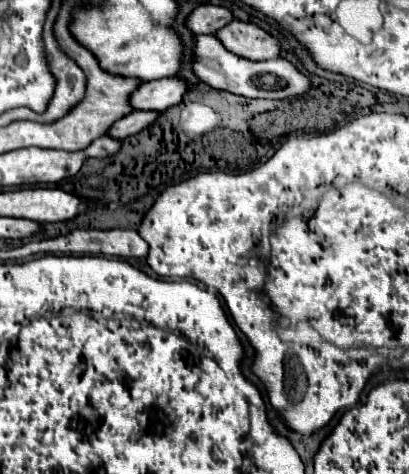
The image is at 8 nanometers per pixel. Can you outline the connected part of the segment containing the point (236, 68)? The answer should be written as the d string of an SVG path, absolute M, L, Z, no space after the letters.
M210 34L194 36L194 64L192 72L200 82L214 90L224 90L230 94L246 96L246 98L288 98L304 94L310 88L310 76L302 74L292 62L274 58L268 62L252 62L240 60L230 52L224 52L224 46Z

